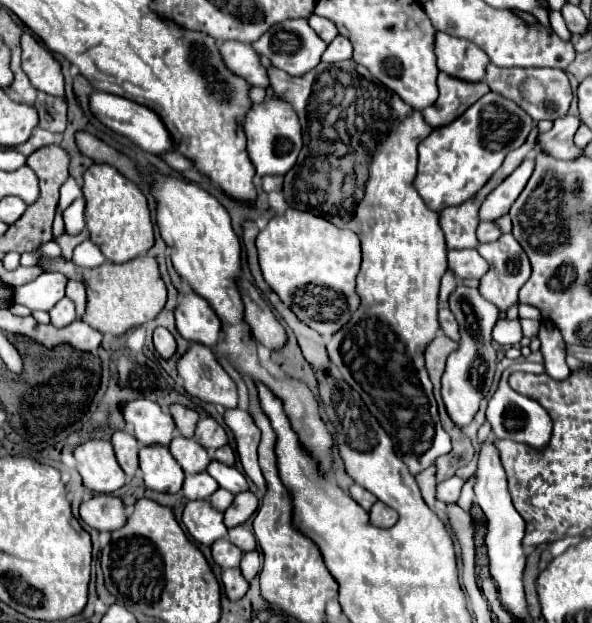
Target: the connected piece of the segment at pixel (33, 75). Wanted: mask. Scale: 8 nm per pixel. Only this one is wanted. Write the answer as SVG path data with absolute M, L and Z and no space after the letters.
M26 32L22 34L22 68L34 88L52 96L64 96L64 76L58 60Z

